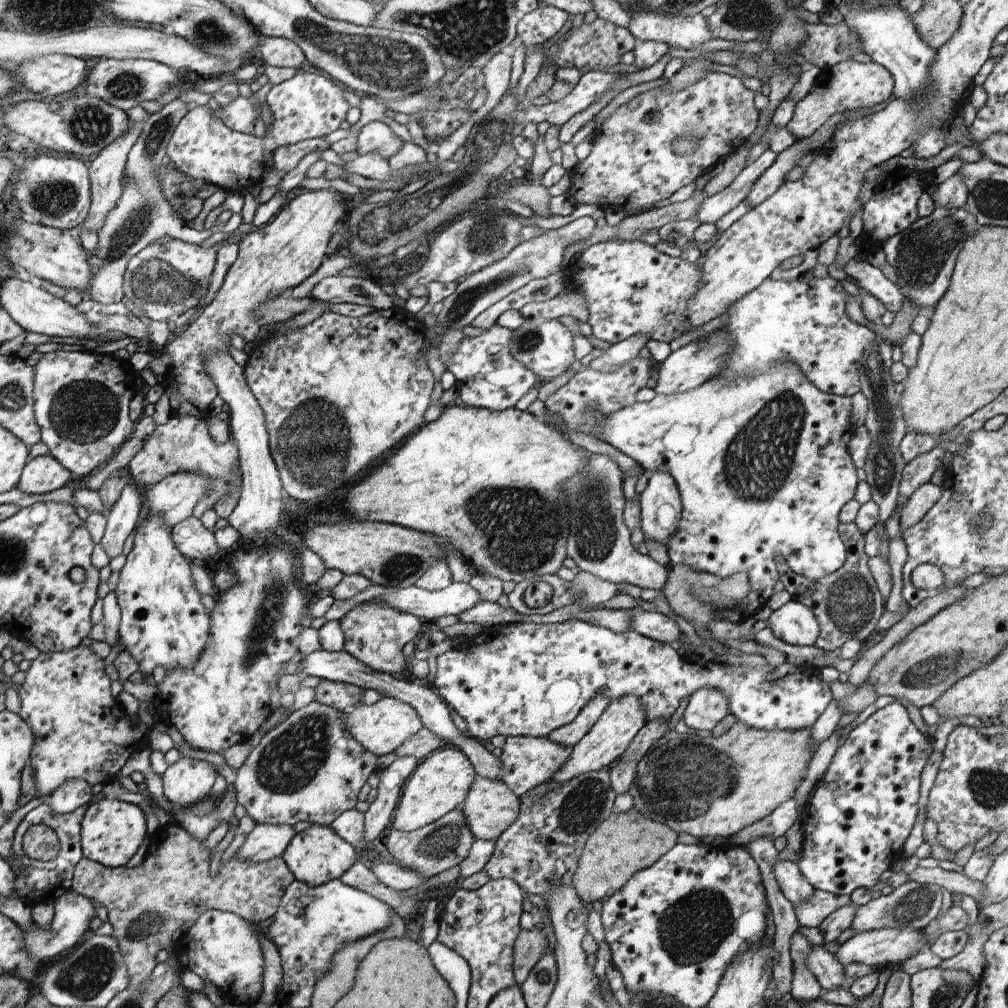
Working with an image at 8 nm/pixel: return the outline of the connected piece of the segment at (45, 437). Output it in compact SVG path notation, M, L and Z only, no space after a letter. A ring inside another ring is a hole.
M93 350L49 352L33 366L35 419L42 429L42 442L48 446L48 454L74 474L75 482L104 466L134 430L134 422L128 418L128 404L136 392L137 384L134 384L134 380L138 378L138 374L130 368L126 372L122 366L126 364L114 354Z

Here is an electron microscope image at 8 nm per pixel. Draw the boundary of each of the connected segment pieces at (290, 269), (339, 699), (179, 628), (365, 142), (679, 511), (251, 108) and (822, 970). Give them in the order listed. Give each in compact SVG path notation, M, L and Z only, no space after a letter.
M334 188L302 192L287 200L267 225L241 237L238 258L229 267L216 298L204 307L202 314L188 328L175 333L164 347L172 358L169 373L164 379L164 389L173 415L192 414L196 418L204 418L204 410L218 396L219 388L204 370L200 360L202 352L209 349L226 352L232 336L254 340L261 328L256 318L258 306L289 293L316 272L332 236L330 230L344 216L342 195Z
M325 679L314 689L316 692L315 700L318 700L320 704L330 706L330 708L347 712L360 702L362 690L363 688L352 683L339 683Z
M148 514L140 522L115 594L121 608L120 638L142 674L150 674L156 666L176 670L198 662L207 647L211 615L192 582L189 560L176 548L171 529L160 516Z
M374 121L361 128L356 146L359 155L375 152L389 160L402 149L402 142L390 132L385 123Z
M666 472L652 473L646 490L640 493L641 529L645 540L667 546L678 532L683 515L682 494L676 481Z
M239 95L228 106L221 106L218 110L211 110L212 116L216 116L218 120L222 120L227 124L229 129L244 134L251 134L254 130L254 124L258 120L258 106Z
M816 945L815 949L806 956L806 968L814 974L824 992L836 990L846 980L844 966L838 962L835 955L824 950L822 945Z

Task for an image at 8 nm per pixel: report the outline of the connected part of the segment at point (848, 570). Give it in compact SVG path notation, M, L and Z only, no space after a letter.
M840 523L839 531L844 541L845 561L842 566L820 579L810 580L796 574L782 556L776 556L776 566L780 582L792 594L794 601L805 604L816 616L820 626L818 640L813 644L822 650L839 650L842 659L856 658L862 650L863 643L875 632L876 623L886 611L885 601L878 590L873 573L868 568L870 557L865 551L865 534L856 523Z

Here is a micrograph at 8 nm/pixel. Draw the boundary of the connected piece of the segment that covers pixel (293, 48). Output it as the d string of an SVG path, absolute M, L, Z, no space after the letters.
M263 37L260 54L267 65L301 68L306 53L295 41L284 37Z

